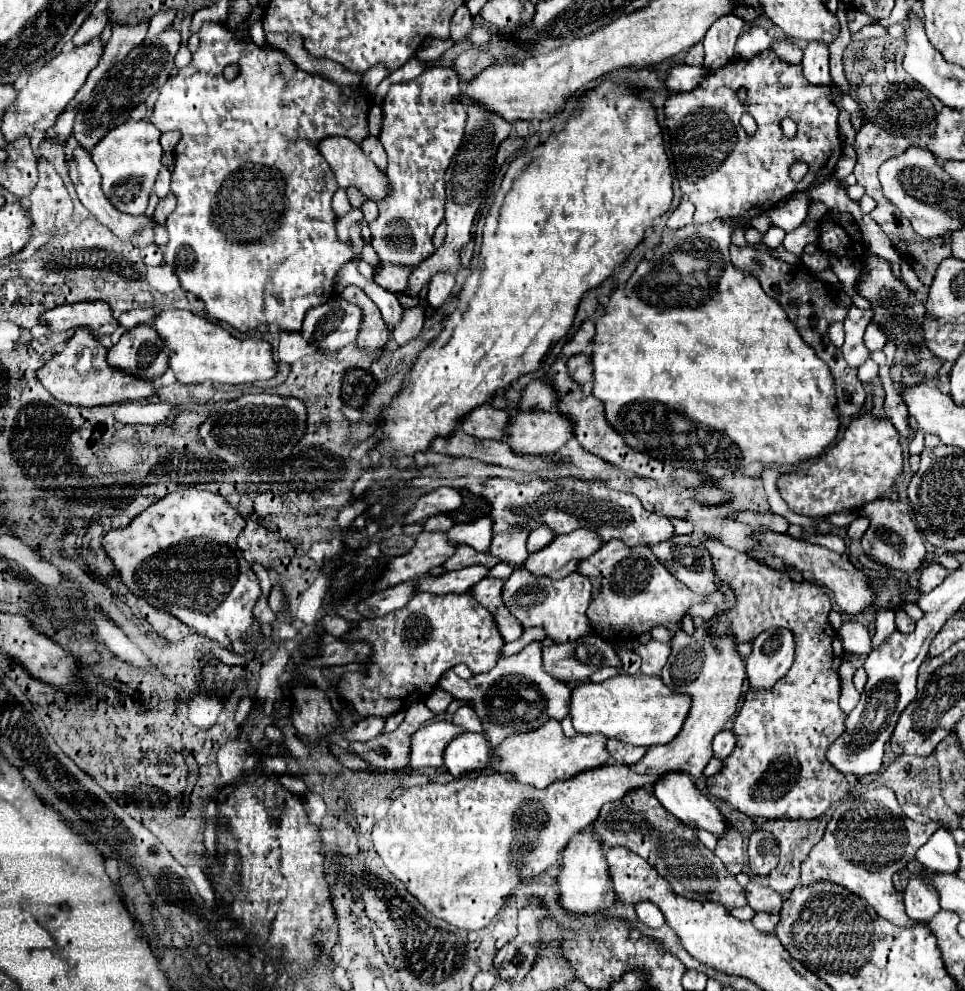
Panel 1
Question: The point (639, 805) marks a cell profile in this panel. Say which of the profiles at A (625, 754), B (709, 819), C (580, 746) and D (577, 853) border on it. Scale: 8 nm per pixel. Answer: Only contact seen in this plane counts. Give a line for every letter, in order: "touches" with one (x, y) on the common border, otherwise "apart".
A: apart
B: touches (671, 813)
C: apart
D: touches (600, 837)

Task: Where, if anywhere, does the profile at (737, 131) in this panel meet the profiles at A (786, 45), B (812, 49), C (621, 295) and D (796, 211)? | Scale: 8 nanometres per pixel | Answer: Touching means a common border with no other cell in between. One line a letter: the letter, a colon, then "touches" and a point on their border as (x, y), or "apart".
A: touches (783, 59)
B: touches (808, 78)
C: touches (714, 220)
D: touches (783, 199)

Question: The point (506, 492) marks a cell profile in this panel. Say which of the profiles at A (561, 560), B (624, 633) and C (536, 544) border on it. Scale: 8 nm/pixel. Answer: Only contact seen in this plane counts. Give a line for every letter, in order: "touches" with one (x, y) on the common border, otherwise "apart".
A: touches (587, 529)
B: touches (625, 542)
C: touches (548, 526)

